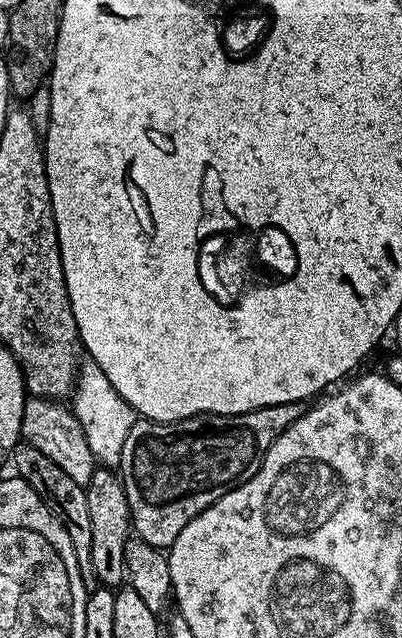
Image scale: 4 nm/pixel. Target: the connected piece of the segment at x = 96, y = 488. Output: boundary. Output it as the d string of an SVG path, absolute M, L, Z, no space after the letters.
M107 467L96 468L86 487L89 503L89 531L91 532L91 569L100 586L119 587L124 584L125 543L133 536L131 508L118 472Z

